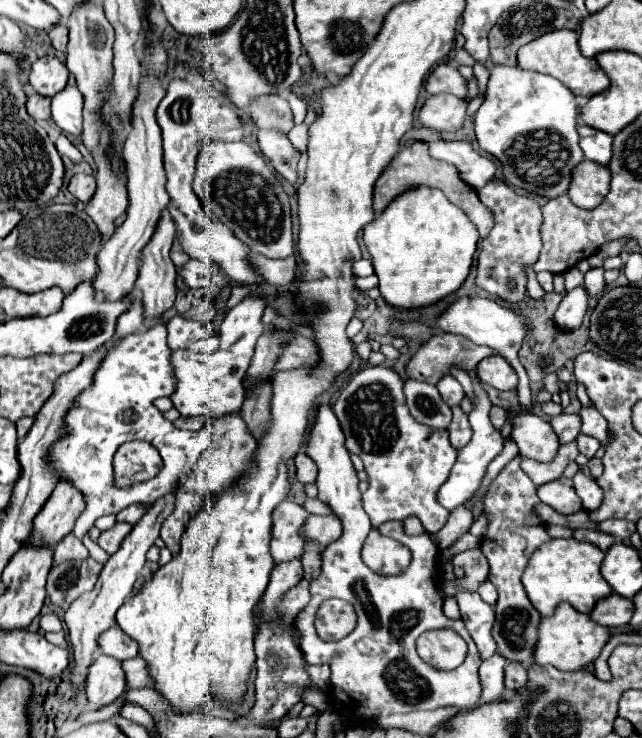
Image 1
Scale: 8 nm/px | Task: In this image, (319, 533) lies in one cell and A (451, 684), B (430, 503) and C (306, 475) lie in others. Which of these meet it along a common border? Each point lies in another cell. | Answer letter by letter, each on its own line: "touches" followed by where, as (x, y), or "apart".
A: touches (342, 529)
B: apart
C: apart

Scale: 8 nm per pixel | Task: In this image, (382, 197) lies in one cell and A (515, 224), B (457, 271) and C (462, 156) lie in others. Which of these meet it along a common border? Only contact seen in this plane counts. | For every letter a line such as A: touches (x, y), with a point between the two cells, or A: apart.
A: touches (487, 210)
B: touches (446, 199)
C: touches (452, 165)

